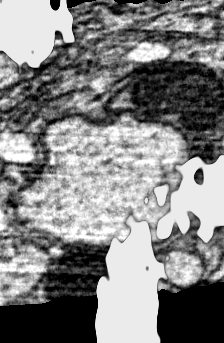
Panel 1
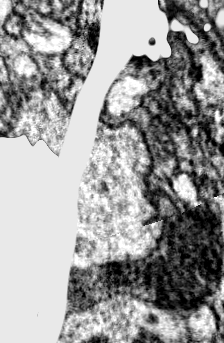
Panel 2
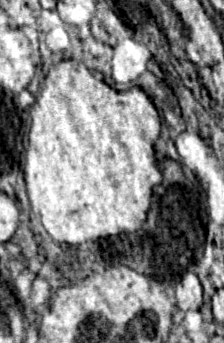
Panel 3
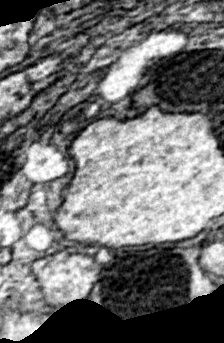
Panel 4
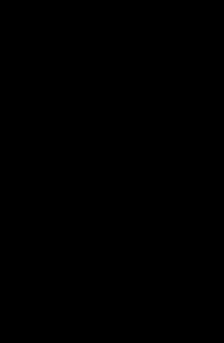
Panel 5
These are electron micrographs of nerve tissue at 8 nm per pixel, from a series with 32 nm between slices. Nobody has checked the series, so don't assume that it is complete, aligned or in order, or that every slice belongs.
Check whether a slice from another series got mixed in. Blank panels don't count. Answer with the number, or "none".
none

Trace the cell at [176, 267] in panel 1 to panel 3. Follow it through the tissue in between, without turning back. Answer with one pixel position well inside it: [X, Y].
[0, 221]

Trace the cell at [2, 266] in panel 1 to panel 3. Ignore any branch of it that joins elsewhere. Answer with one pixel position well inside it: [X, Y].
[10, 54]

